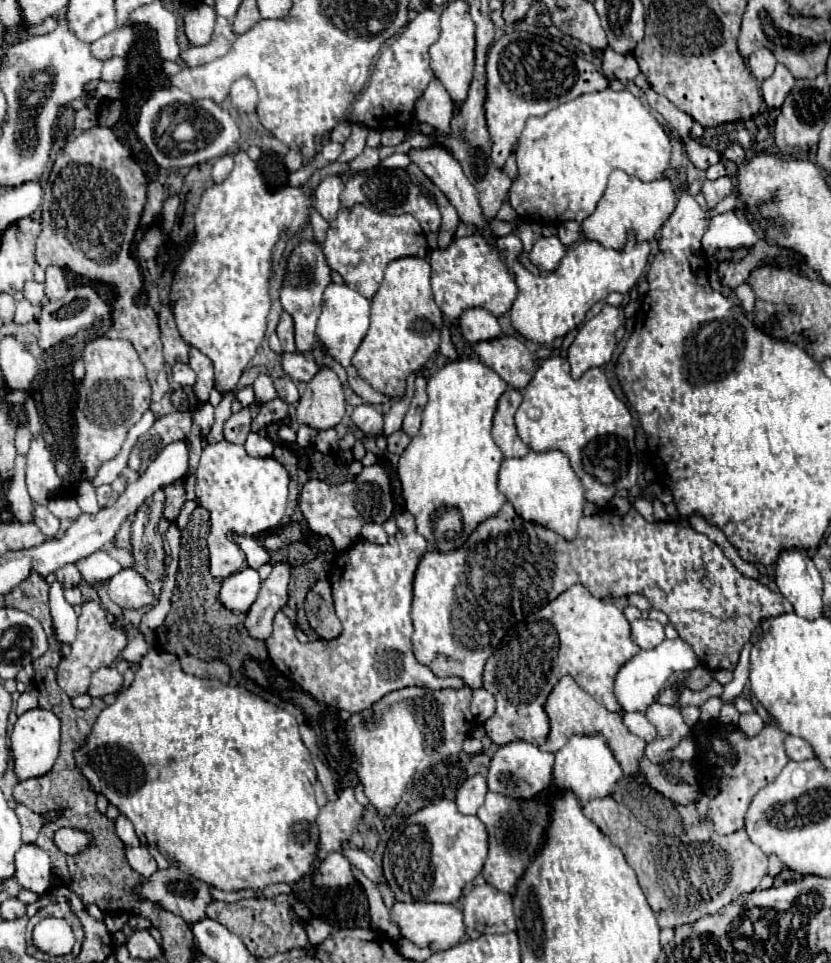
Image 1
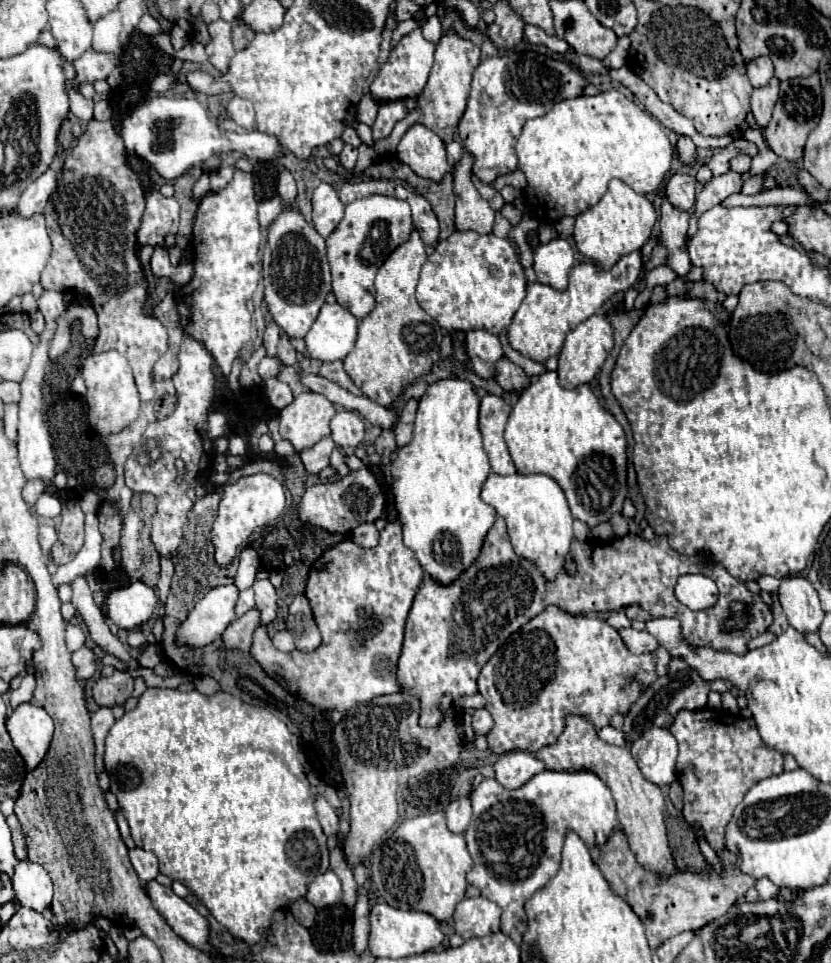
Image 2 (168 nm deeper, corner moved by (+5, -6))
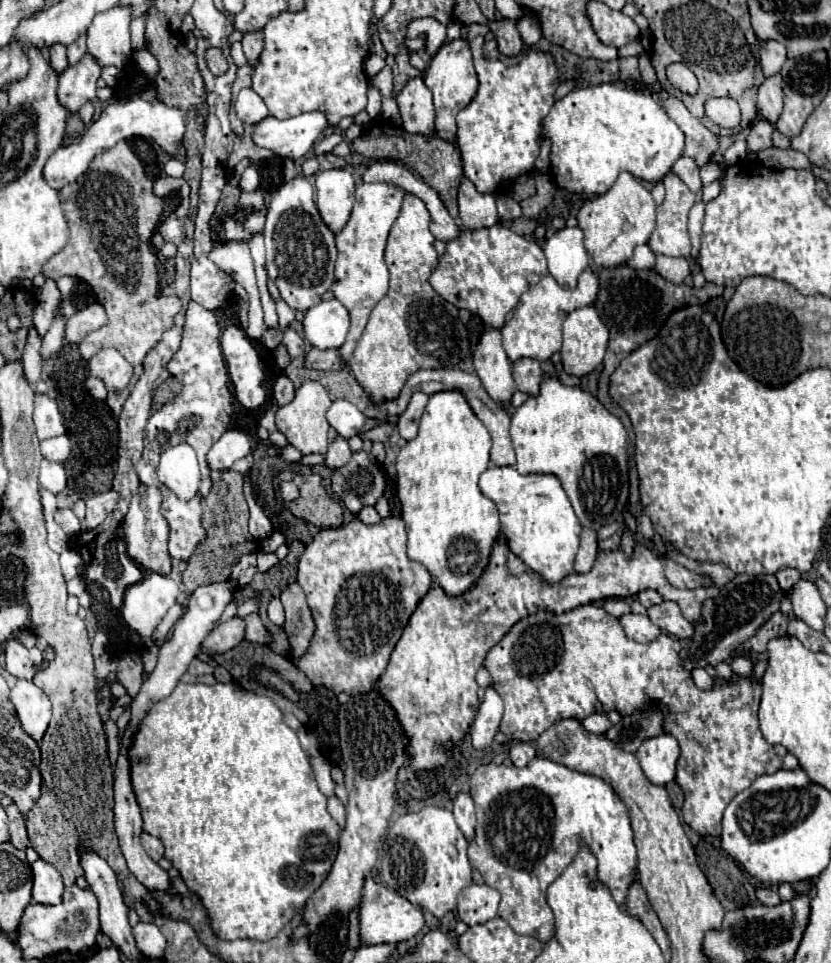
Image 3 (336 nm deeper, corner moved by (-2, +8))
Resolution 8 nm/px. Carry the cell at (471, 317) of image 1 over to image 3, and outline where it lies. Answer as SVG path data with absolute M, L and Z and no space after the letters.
M491 328L481 336L473 354L473 362L475 372L481 378L489 396L509 408L509 400L517 388L511 376L511 362L505 354L501 332L497 328Z

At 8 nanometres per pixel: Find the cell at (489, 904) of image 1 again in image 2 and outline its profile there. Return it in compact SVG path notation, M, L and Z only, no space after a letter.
M464 898L454 912L454 930L462 938L488 936L500 930L500 908L488 898Z

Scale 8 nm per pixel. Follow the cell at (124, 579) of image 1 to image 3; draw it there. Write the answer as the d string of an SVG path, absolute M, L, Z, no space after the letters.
M145 572L141 582L125 590L121 614L129 628L147 640L167 610L177 602L177 596L179 586L173 578L157 572Z

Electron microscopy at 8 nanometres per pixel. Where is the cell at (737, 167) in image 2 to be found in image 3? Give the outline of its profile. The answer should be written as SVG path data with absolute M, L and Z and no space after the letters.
M759 120L757 124L751 126L749 136L747 136L747 146L751 152L759 152L763 148L771 146L771 134L773 134L773 126L767 120Z

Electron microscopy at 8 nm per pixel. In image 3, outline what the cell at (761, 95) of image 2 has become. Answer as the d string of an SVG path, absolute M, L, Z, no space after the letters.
M775 74L771 78L765 78L765 82L759 86L757 96L757 108L759 114L769 120L771 124L777 122L781 110L783 110L783 90L781 90L781 74Z

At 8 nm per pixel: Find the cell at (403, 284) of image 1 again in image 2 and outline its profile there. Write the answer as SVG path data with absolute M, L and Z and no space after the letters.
M414 230L410 240L400 244L380 266L376 274L376 308L360 322L356 346L344 358L344 368L354 384L364 396L382 406L392 406L406 386L414 384L416 378L430 374L440 362L442 328L420 308L414 296L424 262L424 242L420 240L418 230Z

